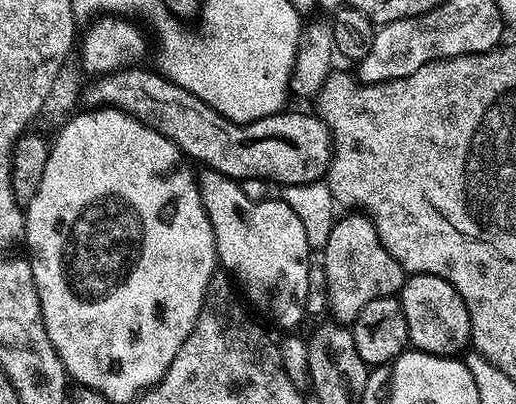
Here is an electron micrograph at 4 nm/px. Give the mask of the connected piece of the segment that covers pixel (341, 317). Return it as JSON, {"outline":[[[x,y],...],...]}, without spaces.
{"outline":[[[358,211],[346,215],[334,222],[321,256],[323,277],[327,280],[327,305],[335,316],[332,318],[340,325],[350,326],[373,299],[396,296],[403,287],[405,274],[401,263],[385,251],[370,217]]]}

